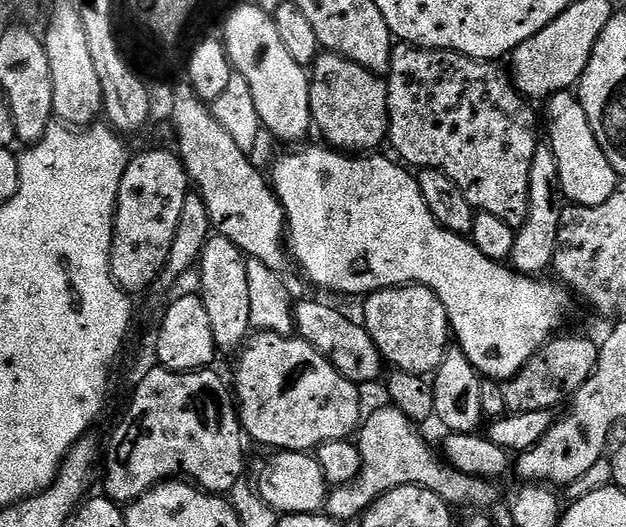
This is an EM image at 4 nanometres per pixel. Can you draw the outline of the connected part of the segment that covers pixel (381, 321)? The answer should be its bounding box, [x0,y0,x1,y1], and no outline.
[363,284,450,376]

